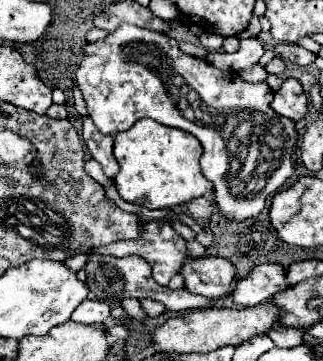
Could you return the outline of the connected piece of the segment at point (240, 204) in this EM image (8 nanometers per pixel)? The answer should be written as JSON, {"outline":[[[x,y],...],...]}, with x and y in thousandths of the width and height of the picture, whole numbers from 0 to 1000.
{"outline":[[[375,66],[331,105],[276,116],[263,127],[263,155],[238,194],[232,227],[257,260],[282,332],[319,371],[356,377],[362,366],[387,366],[437,327],[467,327],[505,349],[604,371],[628,399],[628,482],[666,510],[666,554],[684,593],[703,604],[759,609],[796,598],[820,576],[827,548],[864,532],[913,471],[901,443],[920,399],[913,338],[864,321],[839,299],[845,249],[827,233],[759,227],[728,199],[684,199],[635,161],[567,150],[548,127],[548,111],[523,105],[517,94],[430,78],[418,66]]]}

